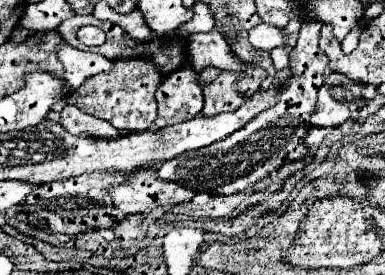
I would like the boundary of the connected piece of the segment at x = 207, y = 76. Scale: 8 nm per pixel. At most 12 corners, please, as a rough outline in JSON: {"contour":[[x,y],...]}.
{"contour":[[207,66],[197,74],[199,86],[211,84],[219,68]]}

